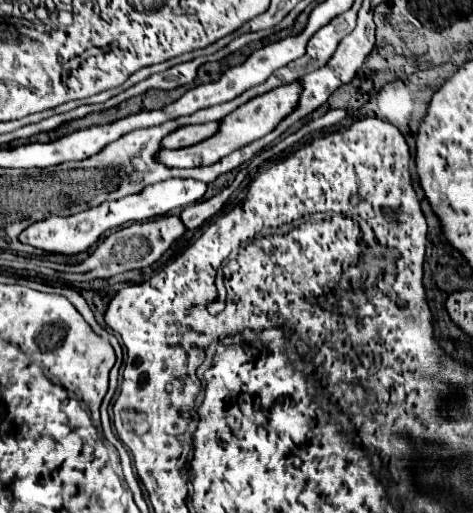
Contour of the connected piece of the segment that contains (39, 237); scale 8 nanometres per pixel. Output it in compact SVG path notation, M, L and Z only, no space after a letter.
M171 178L167 182L147 186L139 194L131 194L131 196L125 196L125 198L113 200L113 202L103 202L101 206L89 208L81 214L50 216L41 220L41 222L35 222L33 226L25 228L19 234L19 240L23 244L31 244L35 248L55 252L55 254L79 254L79 252L85 252L89 246L93 246L101 238L101 234L105 234L107 230L119 228L127 222L143 222L143 220L151 220L151 218L157 218L157 216L165 216L169 212L175 212L175 210L179 210L187 204L201 200L203 194L205 194L203 182L191 180L191 178L187 178L187 180Z

